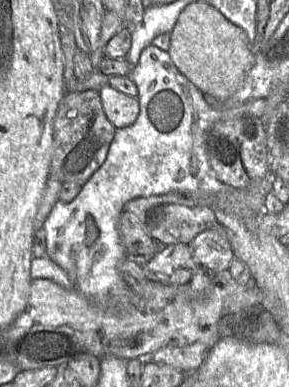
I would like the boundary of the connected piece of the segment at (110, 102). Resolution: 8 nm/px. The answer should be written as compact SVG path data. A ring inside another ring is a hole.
M109 84L99 91L103 110L116 129L132 125L140 112L137 97L128 96L112 88Z

